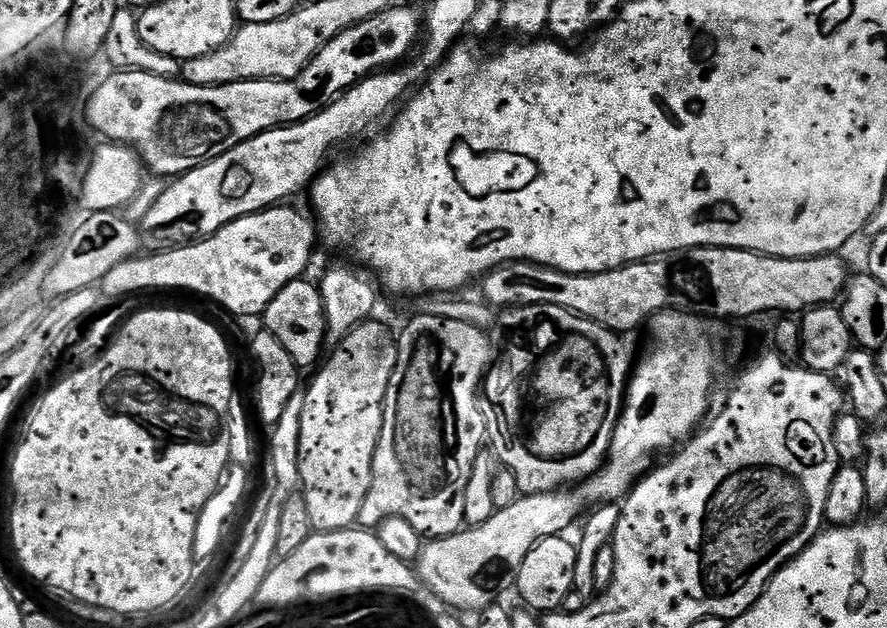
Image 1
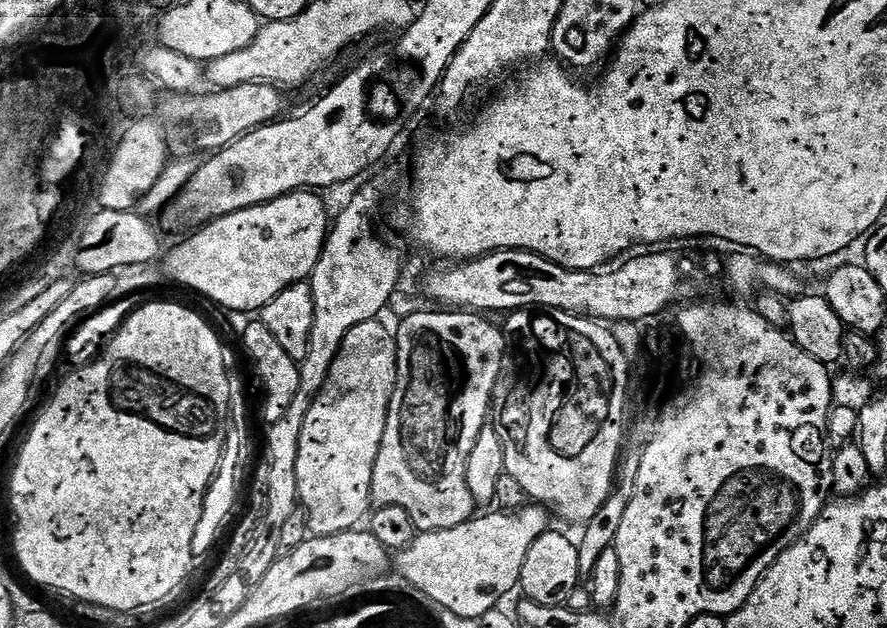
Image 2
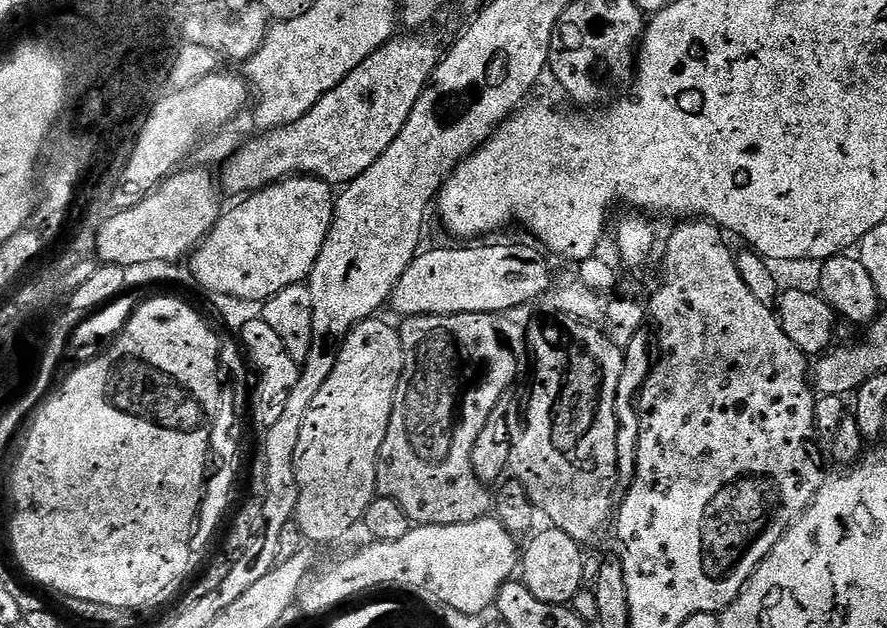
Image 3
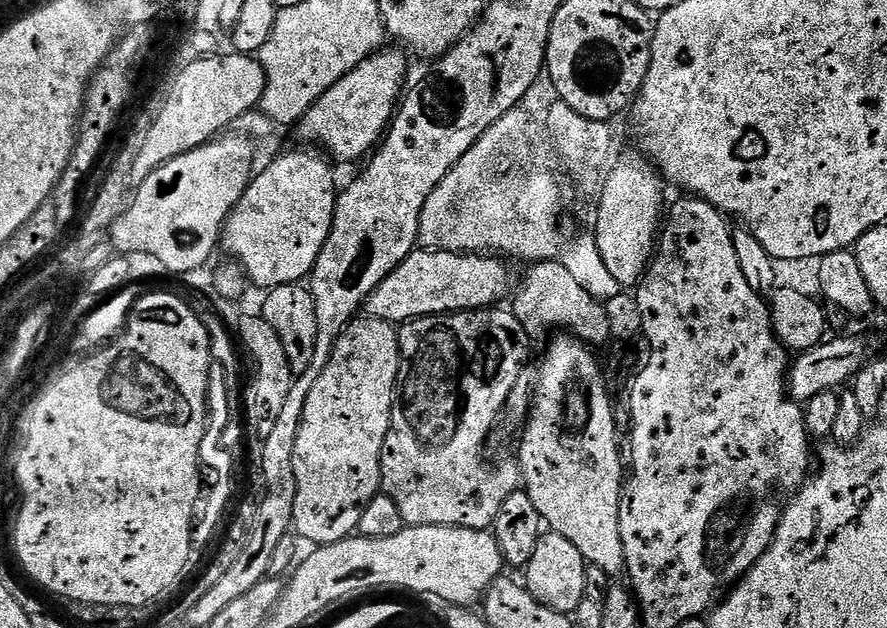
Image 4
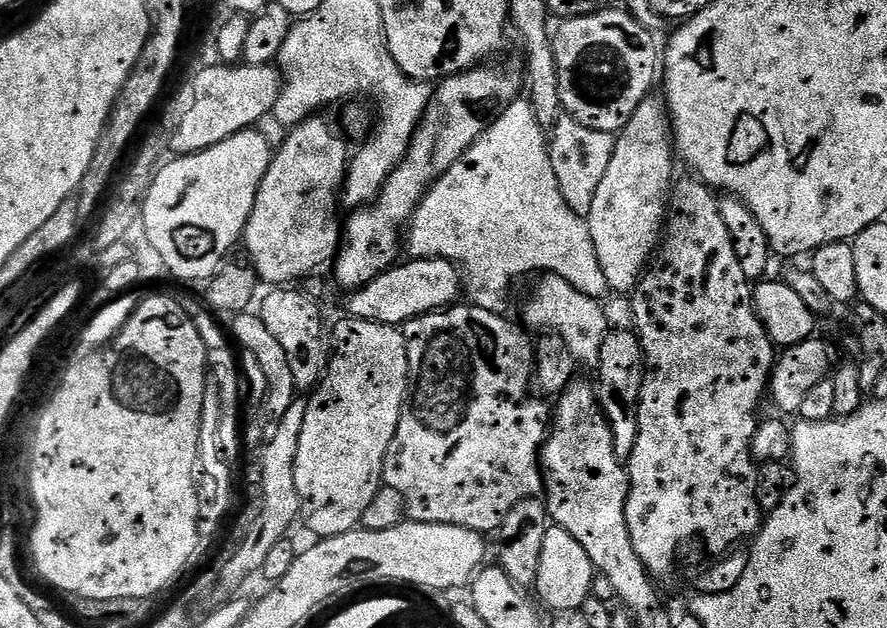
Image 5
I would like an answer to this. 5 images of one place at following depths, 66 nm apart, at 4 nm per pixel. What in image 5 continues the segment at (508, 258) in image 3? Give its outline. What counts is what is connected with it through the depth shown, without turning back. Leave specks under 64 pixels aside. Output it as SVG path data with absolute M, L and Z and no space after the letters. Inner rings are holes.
M412 258L409 261L409 264L401 263L389 268L366 286L355 289L349 295L352 297L348 300L347 315L357 320L400 326L428 312L455 305L461 299L462 272L457 265L451 264L449 260Z

